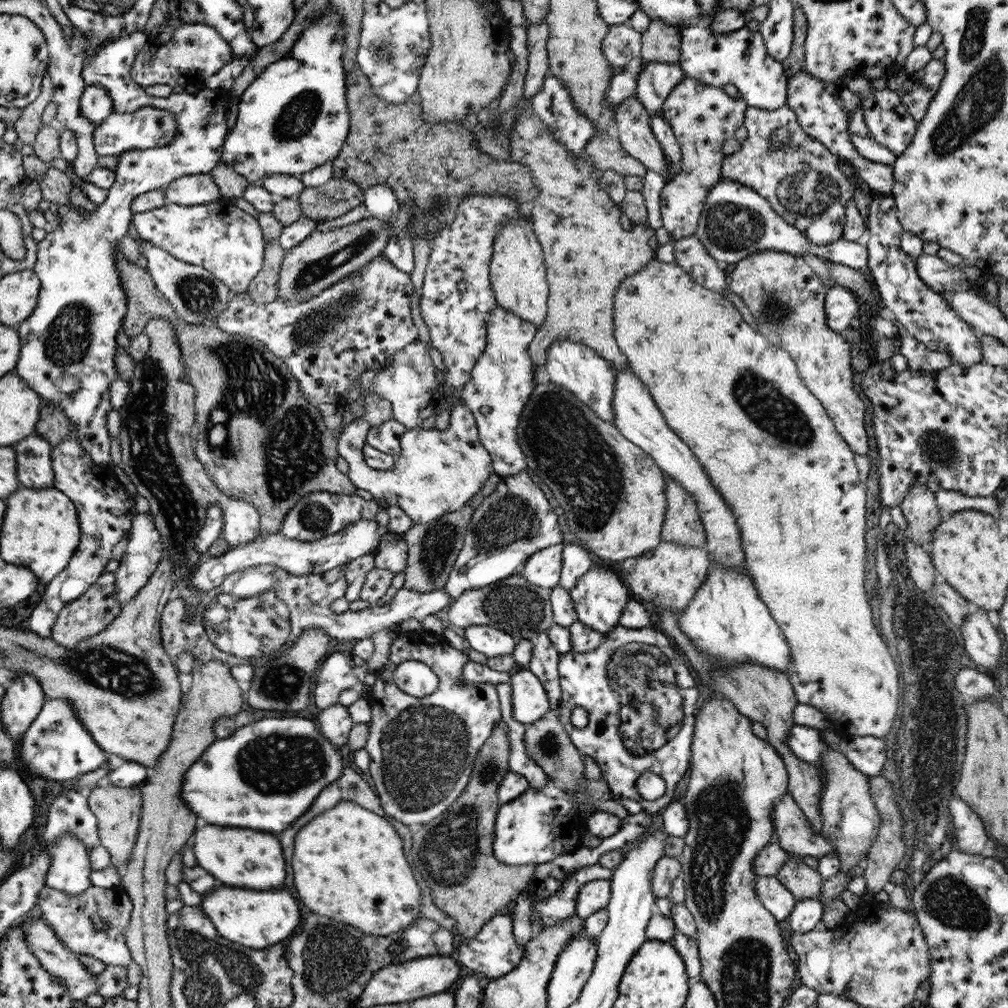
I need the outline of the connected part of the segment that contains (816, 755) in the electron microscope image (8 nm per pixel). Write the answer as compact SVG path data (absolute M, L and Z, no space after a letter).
M794 725L788 730L788 749L798 759L815 764L828 750L828 744L820 737L820 730L809 726Z

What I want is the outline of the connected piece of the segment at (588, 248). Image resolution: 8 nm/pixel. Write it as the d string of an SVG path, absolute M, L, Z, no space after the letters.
M532 100L520 103L516 126L510 134L510 159L526 165L532 173L534 185L538 187L538 197L534 198L528 208L532 228L544 253L544 262L549 286L547 300L546 322L536 331L528 348L530 359L534 362L534 375L539 373L539 368L544 364L550 344L570 340L580 342L592 350L596 350L602 358L611 364L611 368L626 370L629 368L626 355L616 344L614 328L614 294L618 286L636 272L644 270L648 262L656 255L658 248L657 238L647 226L638 225L635 230L628 231L622 228L619 222L622 214L621 206L610 200L606 188L602 188L600 179L602 174L592 166L592 162L582 160L582 156L572 156L564 144L554 140L548 126L532 112Z

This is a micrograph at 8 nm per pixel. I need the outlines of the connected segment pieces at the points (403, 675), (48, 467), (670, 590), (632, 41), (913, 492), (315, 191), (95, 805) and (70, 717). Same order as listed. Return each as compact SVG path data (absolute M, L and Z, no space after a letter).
M408 659L393 671L394 682L404 694L424 698L432 694L439 685L438 675L426 664Z
M35 432L14 446L18 450L18 478L22 478L22 486L26 486L26 488L42 488L42 490L54 487L56 472L52 466L52 447L49 440L44 439Z
M661 541L651 553L627 559L624 564L620 564L619 575L642 600L652 602L657 608L674 608L680 611L694 598L696 590L702 586L712 566L705 549Z
M628 23L610 25L602 42L602 51L612 67L625 67L641 56L641 34Z
M925 485L912 486L899 506L908 522L905 538L916 544L930 542L932 532L945 518L935 502L935 494Z
M333 176L321 186L304 187L297 199L305 218L331 221L363 204L364 197L364 190L358 183Z
M99 783L88 795L89 806L97 816L100 828L100 844L108 850L112 866L120 868L133 854L137 844L138 824L141 824L140 812L144 812L144 799L140 796L139 787L120 787Z
M66 698L46 700L40 716L30 725L21 741L21 765L29 774L45 780L78 778L80 775L88 777L89 772L102 768L108 762L105 749L93 738Z

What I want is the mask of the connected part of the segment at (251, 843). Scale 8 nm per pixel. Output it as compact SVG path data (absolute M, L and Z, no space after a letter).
M200 823L194 832L194 851L197 864L214 878L236 888L270 890L282 888L286 880L286 862L282 856L282 846L276 836L244 830L244 828L220 828L204 826Z

